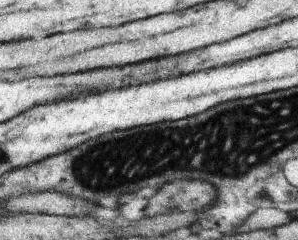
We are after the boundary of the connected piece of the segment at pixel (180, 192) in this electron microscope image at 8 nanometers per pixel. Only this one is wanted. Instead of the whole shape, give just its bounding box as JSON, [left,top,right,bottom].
[144,180,215,218]

